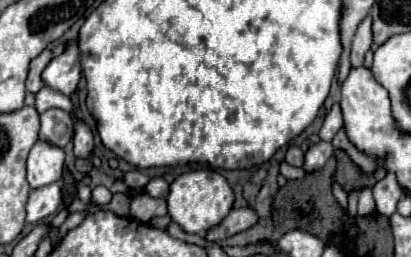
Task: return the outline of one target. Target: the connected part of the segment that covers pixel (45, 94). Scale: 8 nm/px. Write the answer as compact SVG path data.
M43 86L37 96L35 96L35 110L41 114L49 108L61 108L61 110L73 110L73 104L71 104L71 98L69 96L63 96L55 90L51 90L49 86Z

